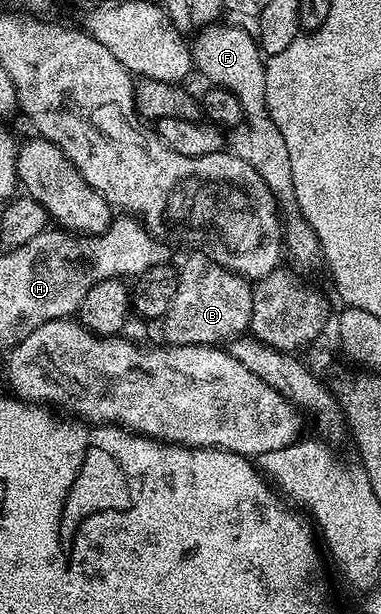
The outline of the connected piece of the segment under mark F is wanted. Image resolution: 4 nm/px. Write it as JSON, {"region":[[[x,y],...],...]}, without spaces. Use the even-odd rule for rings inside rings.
{"region":[[[208,26],[191,43],[193,65],[199,72],[215,87],[228,89],[238,97],[242,104],[243,114],[245,116],[244,128],[247,131],[244,134],[244,144],[235,146],[234,152],[240,159],[246,160],[248,164],[262,177],[264,183],[270,188],[272,194],[277,200],[277,205],[283,210],[296,210],[296,193],[293,186],[293,173],[291,171],[290,152],[287,151],[286,140],[279,132],[277,125],[265,104],[265,59],[259,47],[259,43],[244,30],[236,26]]]}

